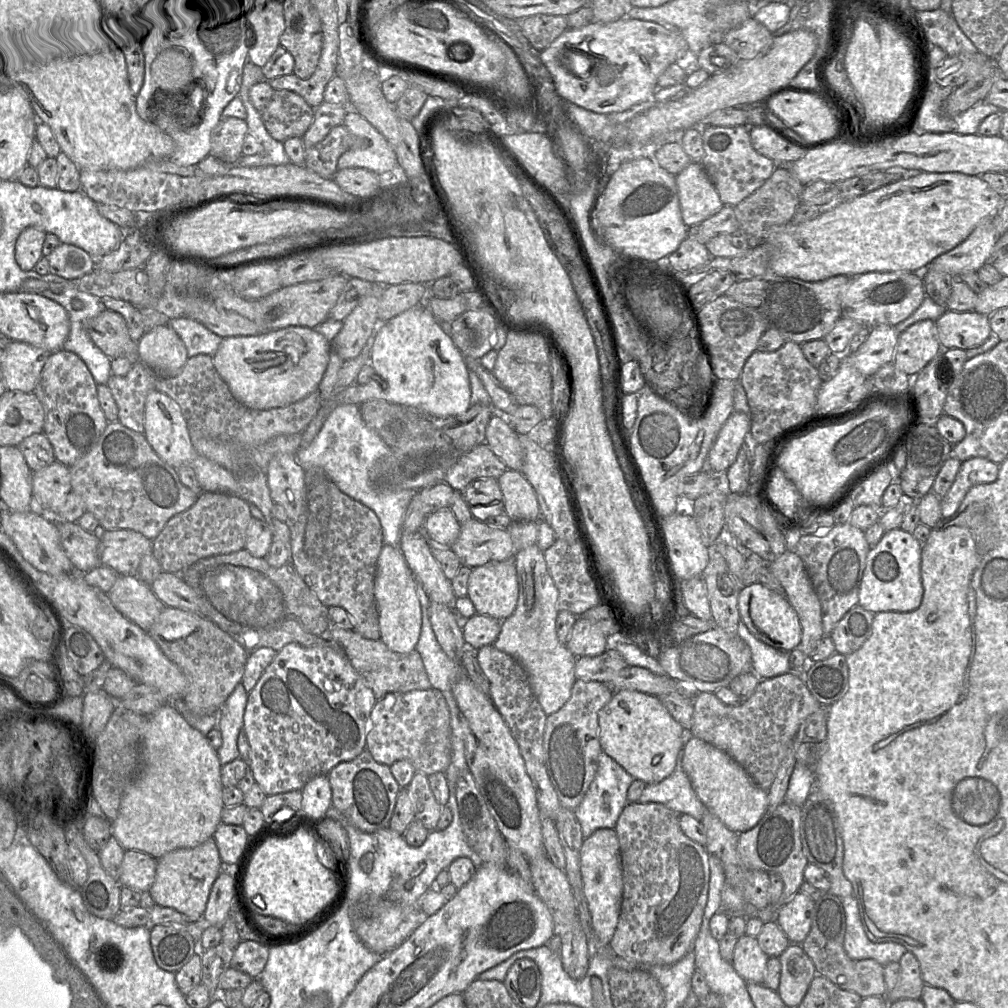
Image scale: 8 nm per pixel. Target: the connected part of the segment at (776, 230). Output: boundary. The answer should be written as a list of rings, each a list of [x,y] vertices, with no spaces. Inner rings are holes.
[[[921,172],[852,199],[835,201],[814,219],[800,224],[788,222],[771,226],[766,230],[763,242],[773,245],[772,273],[807,282],[820,281],[836,275],[857,277],[867,272],[921,273],[935,258],[965,241],[981,222],[995,218],[1003,200],[1004,198],[980,176],[957,172]]]

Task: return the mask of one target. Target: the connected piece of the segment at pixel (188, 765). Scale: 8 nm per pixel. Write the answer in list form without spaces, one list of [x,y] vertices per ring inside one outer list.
[[[168,701],[160,707],[156,712],[147,717],[147,725],[141,743],[141,764],[137,776],[131,781],[124,790],[121,798],[118,815],[114,821],[111,822],[111,835],[126,850],[135,850],[146,853],[155,859],[160,858],[164,854],[181,848],[196,847],[209,838],[213,838],[214,832],[221,822],[221,813],[224,808],[222,801],[223,785],[221,782],[221,764],[217,755],[217,751],[213,749],[206,739],[206,736],[198,730],[191,727],[183,716],[179,713],[173,705],[173,701]]]

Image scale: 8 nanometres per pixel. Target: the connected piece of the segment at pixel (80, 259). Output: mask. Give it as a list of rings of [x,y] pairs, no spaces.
[[[60,243],[48,256],[49,273],[66,280],[74,280],[91,273],[96,259],[85,250],[66,243]]]

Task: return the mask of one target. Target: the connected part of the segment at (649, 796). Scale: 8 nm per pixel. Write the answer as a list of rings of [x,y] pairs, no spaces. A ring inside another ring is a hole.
[[[682,752],[672,774],[661,782],[647,784],[637,802],[660,803],[677,814],[688,814],[699,821],[708,811],[682,768]]]

